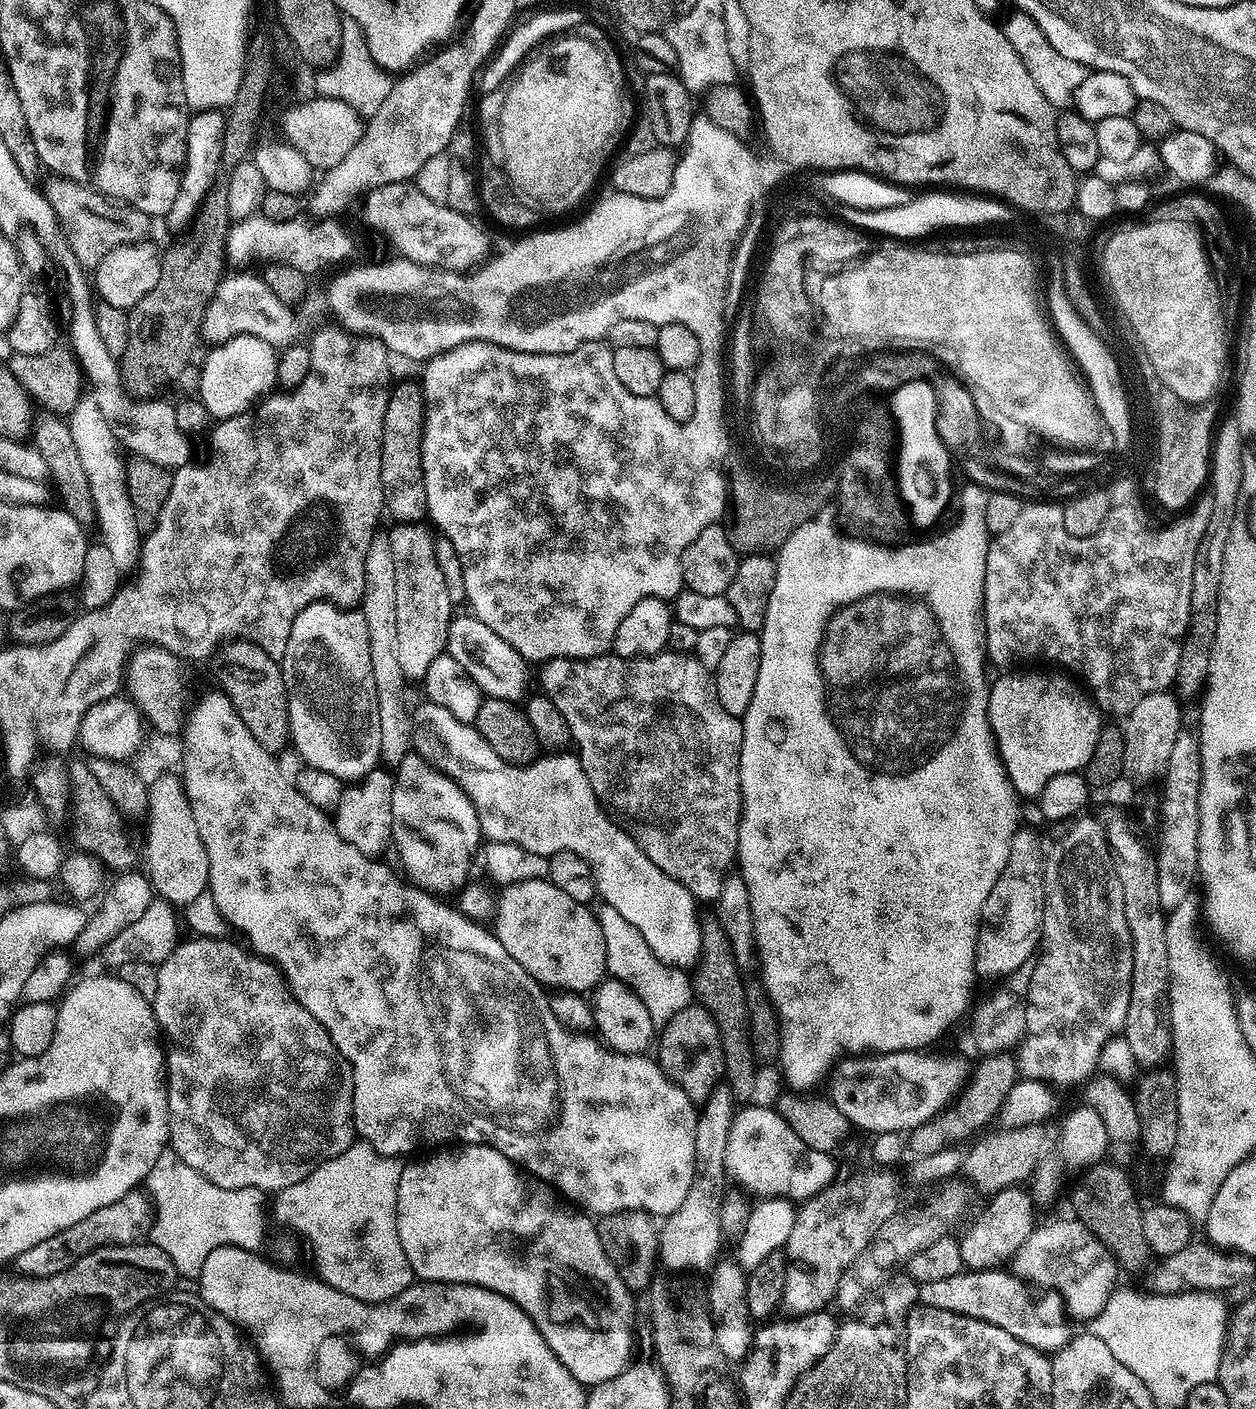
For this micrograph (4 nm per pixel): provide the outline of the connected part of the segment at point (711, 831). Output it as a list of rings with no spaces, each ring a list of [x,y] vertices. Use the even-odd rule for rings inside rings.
[[[665,650],[657,656],[637,658],[619,666],[621,668],[617,676],[612,668],[604,672],[605,696],[597,695],[595,691],[588,695],[588,712],[579,712],[576,704],[572,704],[572,709],[567,713],[568,731],[574,741],[574,748],[576,744],[575,751],[579,755],[582,770],[587,774],[590,786],[600,800],[601,808],[634,838],[634,842],[644,851],[646,858],[650,858],[650,862],[658,866],[658,870],[676,879],[697,901],[719,901],[724,881],[728,879],[738,860],[740,815],[744,813],[744,799],[740,793],[740,751],[744,741],[744,725],[739,717],[731,716],[718,702],[713,673],[706,666],[702,666],[702,662],[698,662],[695,655]]]

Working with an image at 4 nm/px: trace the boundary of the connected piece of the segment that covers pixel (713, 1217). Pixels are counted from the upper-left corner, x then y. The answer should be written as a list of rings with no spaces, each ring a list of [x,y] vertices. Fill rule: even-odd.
[[[695,1170],[694,1182],[691,1183],[690,1191],[686,1196],[685,1202],[678,1210],[674,1211],[668,1217],[665,1217],[661,1228],[659,1229],[659,1261],[661,1265],[676,1270],[678,1268],[698,1268],[707,1269],[715,1263],[720,1242],[724,1238],[724,1231],[721,1222],[721,1210],[724,1197],[728,1191],[729,1175],[726,1170]]]

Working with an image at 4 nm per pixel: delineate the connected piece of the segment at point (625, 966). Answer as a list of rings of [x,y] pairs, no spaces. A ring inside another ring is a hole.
[[[601,903],[598,908],[598,919],[602,926],[602,938],[606,942],[604,967],[611,979],[624,984],[642,1000],[646,1010],[650,1010],[653,1021],[666,1022],[678,1010],[688,1007],[694,1000],[694,984],[685,971],[669,968],[646,946],[646,938],[614,910],[614,906]]]

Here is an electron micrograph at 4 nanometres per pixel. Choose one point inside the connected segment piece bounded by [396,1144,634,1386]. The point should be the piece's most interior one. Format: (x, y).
(470, 1216)

